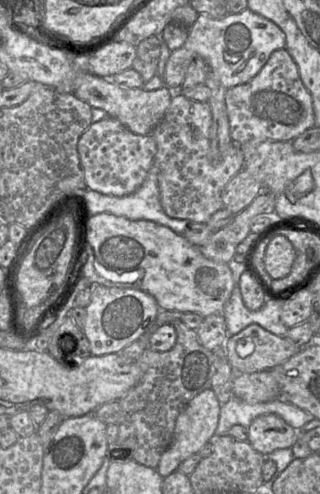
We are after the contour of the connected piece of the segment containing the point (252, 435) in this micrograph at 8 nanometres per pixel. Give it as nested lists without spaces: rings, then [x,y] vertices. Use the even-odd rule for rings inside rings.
[[[275,414],[260,415],[248,427],[247,441],[263,455],[292,448],[296,440],[297,430]]]

